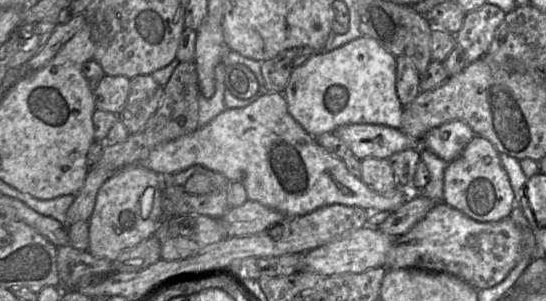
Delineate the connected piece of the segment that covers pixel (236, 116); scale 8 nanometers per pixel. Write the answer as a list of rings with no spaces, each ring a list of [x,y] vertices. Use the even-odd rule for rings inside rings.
[[[272,92],[270,94],[265,94],[258,98],[252,104],[243,107],[243,108],[226,108],[222,113],[217,115],[212,121],[206,124],[203,127],[198,128],[193,133],[181,136],[173,141],[162,144],[151,151],[149,157],[142,162],[145,167],[154,171],[155,173],[162,174],[176,174],[186,169],[198,165],[209,169],[213,172],[220,173],[224,175],[231,182],[239,182],[246,189],[248,200],[259,202],[267,207],[270,207],[274,210],[277,210],[288,217],[293,216],[303,216],[305,214],[316,211],[324,206],[328,205],[345,205],[345,206],[358,206],[366,209],[369,213],[371,212],[380,212],[380,211],[388,211],[394,212],[403,206],[406,202],[410,200],[410,198],[414,197],[418,194],[418,190],[414,189],[414,187],[403,187],[402,185],[398,185],[396,189],[389,191],[385,194],[379,194],[372,191],[360,178],[352,175],[346,165],[342,161],[342,159],[333,156],[330,154],[325,148],[323,148],[318,142],[316,138],[310,135],[289,113],[287,101],[282,93]]]

